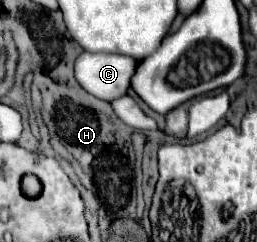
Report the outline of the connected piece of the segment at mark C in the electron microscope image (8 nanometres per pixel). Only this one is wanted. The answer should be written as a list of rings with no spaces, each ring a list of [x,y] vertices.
[[[83,52],[75,62],[75,78],[87,92],[111,102],[127,94],[135,68],[137,60],[123,54]]]

